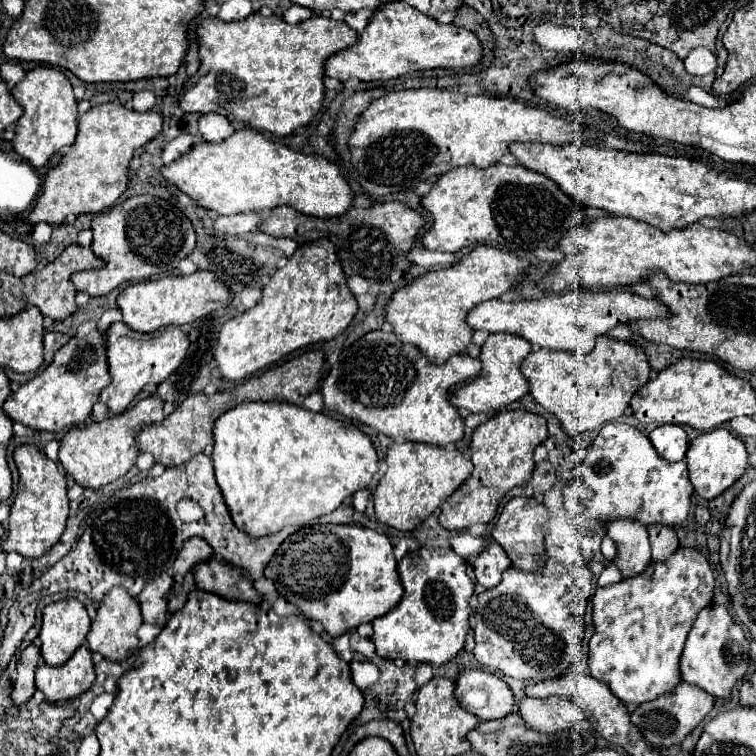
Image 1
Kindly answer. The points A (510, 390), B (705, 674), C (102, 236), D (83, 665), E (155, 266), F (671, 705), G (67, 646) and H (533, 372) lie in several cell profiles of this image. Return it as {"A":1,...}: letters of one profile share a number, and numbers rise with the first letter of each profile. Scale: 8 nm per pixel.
{"A":1,"B":2,"C":3,"D":4,"E":3,"F":5,"G":6,"H":7}

